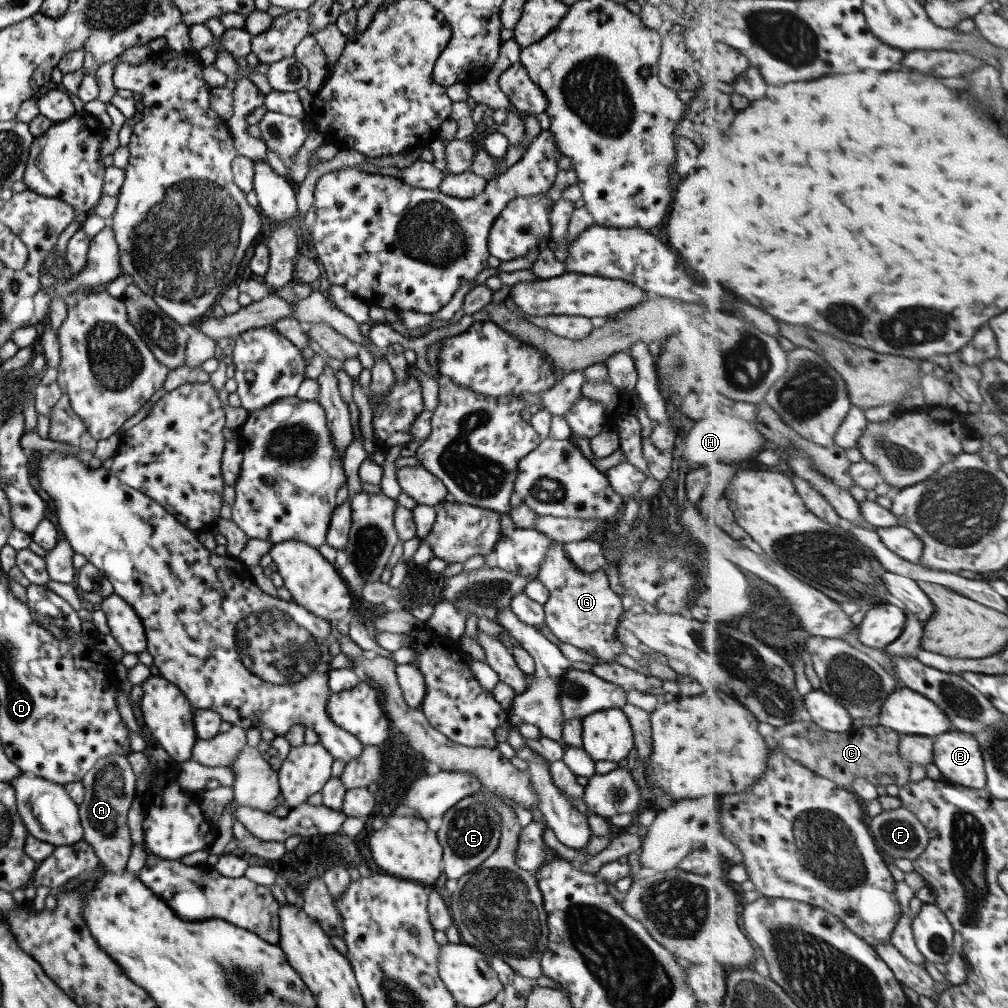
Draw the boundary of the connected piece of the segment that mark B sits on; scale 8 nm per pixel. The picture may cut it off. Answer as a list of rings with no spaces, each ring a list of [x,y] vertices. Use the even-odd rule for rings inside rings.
[[[951,730],[934,742],[934,763],[945,782],[966,788],[988,786],[986,760],[979,740],[971,733]]]

